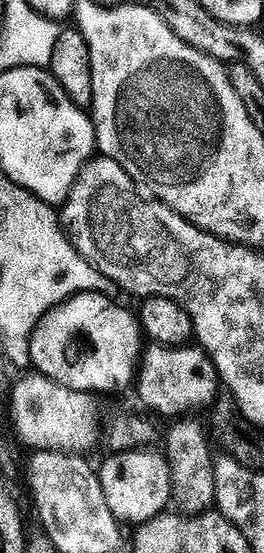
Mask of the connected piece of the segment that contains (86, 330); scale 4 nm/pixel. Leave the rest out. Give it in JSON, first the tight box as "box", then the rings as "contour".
{"box":[29,294,142,394],"contour":[[[77,294],[63,304],[57,306],[48,315],[41,319],[32,334],[29,348],[29,358],[31,367],[37,373],[40,373],[63,388],[72,388],[76,392],[93,394],[93,392],[124,392],[128,387],[130,389],[137,383],[138,369],[142,364],[142,355],[140,356],[140,324],[136,321],[136,316],[128,308],[119,308],[116,304],[99,304],[97,297],[92,294]]]}

